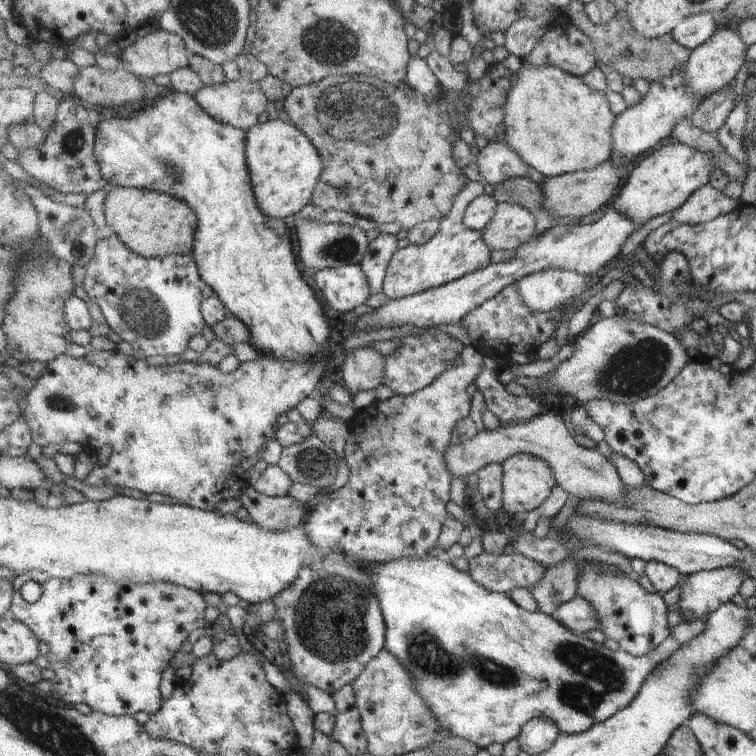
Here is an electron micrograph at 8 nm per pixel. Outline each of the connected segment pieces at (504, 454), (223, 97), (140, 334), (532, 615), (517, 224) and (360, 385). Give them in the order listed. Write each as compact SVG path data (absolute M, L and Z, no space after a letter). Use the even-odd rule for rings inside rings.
M549 406L539 416L523 423L512 423L506 427L498 427L493 431L483 430L479 434L465 442L454 442L451 448L447 448L447 465L453 476L465 479L474 472L490 464L503 464L516 454L533 454L554 468L558 484L569 494L584 500L607 500L611 504L617 504L625 496L625 485L615 472L613 465L607 461L597 450L589 450L577 444L571 432L567 430L561 414L553 406Z
M241 77L235 82L227 80L223 84L204 86L194 97L203 110L206 110L215 120L243 129L246 133L258 125L259 116L267 112L267 104L270 101L259 81L251 81L246 77Z
M105 231L97 241L93 262L89 262L86 269L85 290L102 308L112 330L128 342L140 357L183 354L190 348L191 339L203 332L206 320L202 314L203 292L199 288L202 275L193 256L173 254L149 259L127 248L115 233Z
M446 556L443 557L425 557L425 558L398 558L390 563L369 565L371 573L374 574L375 592L379 596L379 604L383 610L383 616L386 617L387 624L387 644L386 649L393 652L407 666L407 672L411 672L415 680L415 688L419 688L419 694L427 704L431 706L431 712L435 712L439 724L443 724L445 730L453 732L455 738L463 738L469 742L481 746L485 749L493 742L499 742L502 745L507 744L509 740L517 739L523 732L523 727L529 724L535 718L547 718L559 726L563 735L572 735L587 732L595 724L602 723L610 719L618 710L623 710L638 695L645 682L645 678L654 670L657 664L662 663L671 656L675 648L679 648L679 642L673 637L667 637L658 647L643 656L631 656L623 649L611 651L591 640L590 637L581 636L567 628L555 617L544 612L529 612L521 608L508 593L493 592L485 588L482 584L471 576L471 573L465 573L454 568Z
M513 201L499 203L493 220L482 230L483 240L494 251L517 251L532 240L536 232L534 214Z
M373 347L357 348L345 357L341 378L353 396L385 384L386 376L385 357Z

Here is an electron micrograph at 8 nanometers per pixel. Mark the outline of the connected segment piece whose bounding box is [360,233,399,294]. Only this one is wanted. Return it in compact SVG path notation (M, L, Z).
M381 233L370 242L370 251L363 258L360 265L370 281L372 294L384 292L384 282L389 263L395 256L395 251L399 250L397 240L395 235Z

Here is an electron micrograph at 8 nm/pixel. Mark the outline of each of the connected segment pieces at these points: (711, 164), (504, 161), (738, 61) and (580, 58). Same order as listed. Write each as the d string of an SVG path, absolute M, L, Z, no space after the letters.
M669 139L651 152L638 158L628 167L623 186L616 192L615 200L610 205L623 216L630 217L635 224L645 224L647 220L679 208L692 192L706 185L709 172L715 169L715 160L711 154L697 152L689 146L683 146Z
M503 141L488 143L480 151L476 151L475 162L484 182L492 185L512 178L529 178L529 164Z
M729 27L715 29L715 32L703 44L690 50L687 62L683 66L687 90L701 98L709 96L711 92L720 91L723 86L733 82L733 76L737 74L744 62L746 50L747 46L743 44L743 40L739 38L735 30Z
M561 24L552 26L545 33L545 36L541 38L535 50L524 59L524 63L531 64L531 66L539 66L539 68L543 68L546 65L556 66L578 77L585 76L598 66L596 50L592 40L582 30L579 30L575 24L567 26L566 29Z

